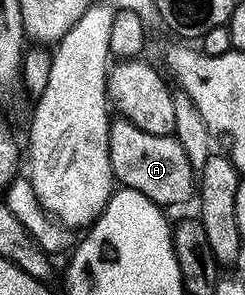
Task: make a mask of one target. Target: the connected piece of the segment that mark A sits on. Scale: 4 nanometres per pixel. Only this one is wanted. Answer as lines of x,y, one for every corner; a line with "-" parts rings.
117,118
109,126
109,153
114,181
139,190
151,202
162,206
181,204
195,192
195,169
176,136
156,136
139,130
130,120

